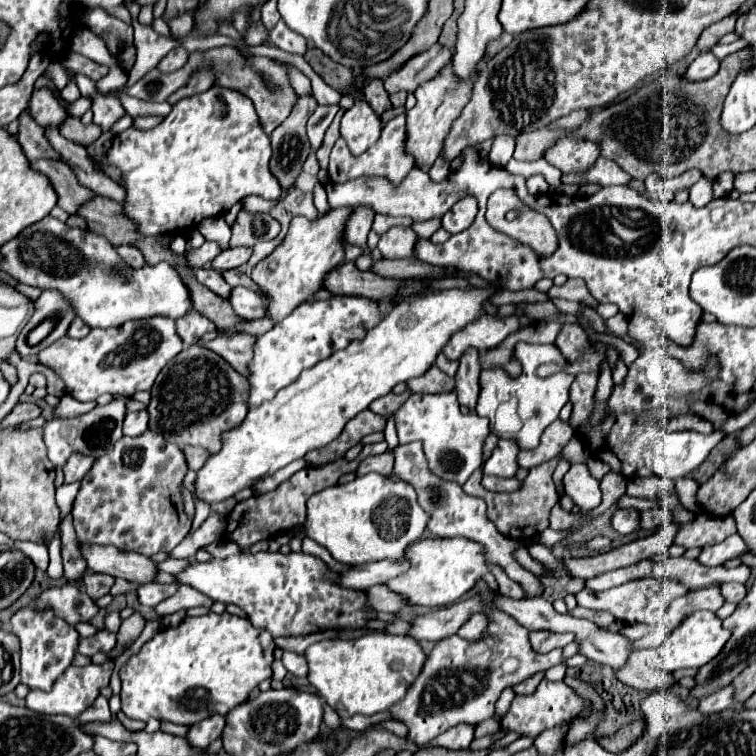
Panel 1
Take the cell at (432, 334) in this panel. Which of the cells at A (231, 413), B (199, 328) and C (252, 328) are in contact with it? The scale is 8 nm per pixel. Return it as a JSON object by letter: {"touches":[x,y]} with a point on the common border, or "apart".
{"A":{"touches":[229,429]},"B":"apart","C":"apart"}

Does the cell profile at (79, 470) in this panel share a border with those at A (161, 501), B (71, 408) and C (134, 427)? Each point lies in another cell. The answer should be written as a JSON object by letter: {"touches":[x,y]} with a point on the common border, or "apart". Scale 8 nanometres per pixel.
{"A":{"touches":[89,470]},"B":"apart","C":"apart"}

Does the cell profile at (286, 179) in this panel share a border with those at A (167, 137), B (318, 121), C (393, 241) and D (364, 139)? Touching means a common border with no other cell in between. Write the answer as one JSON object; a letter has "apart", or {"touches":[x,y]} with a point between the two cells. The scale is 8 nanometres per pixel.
{"A":{"touches":[269,167]},"B":{"touches":[306,129]},"C":"apart","D":"apart"}

